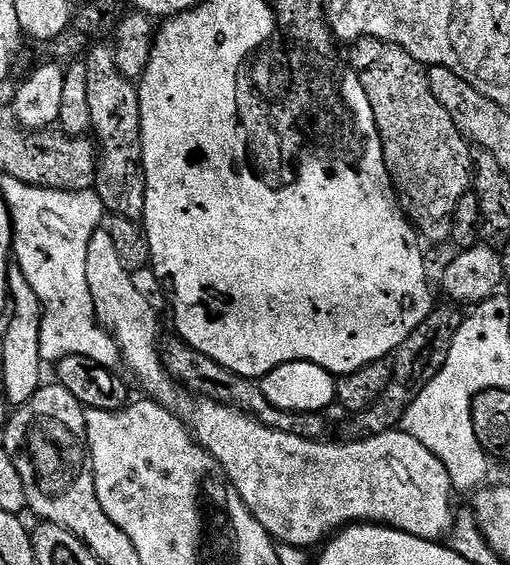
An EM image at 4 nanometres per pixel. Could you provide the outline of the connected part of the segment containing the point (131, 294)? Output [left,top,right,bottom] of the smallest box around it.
[86,228,457,548]

